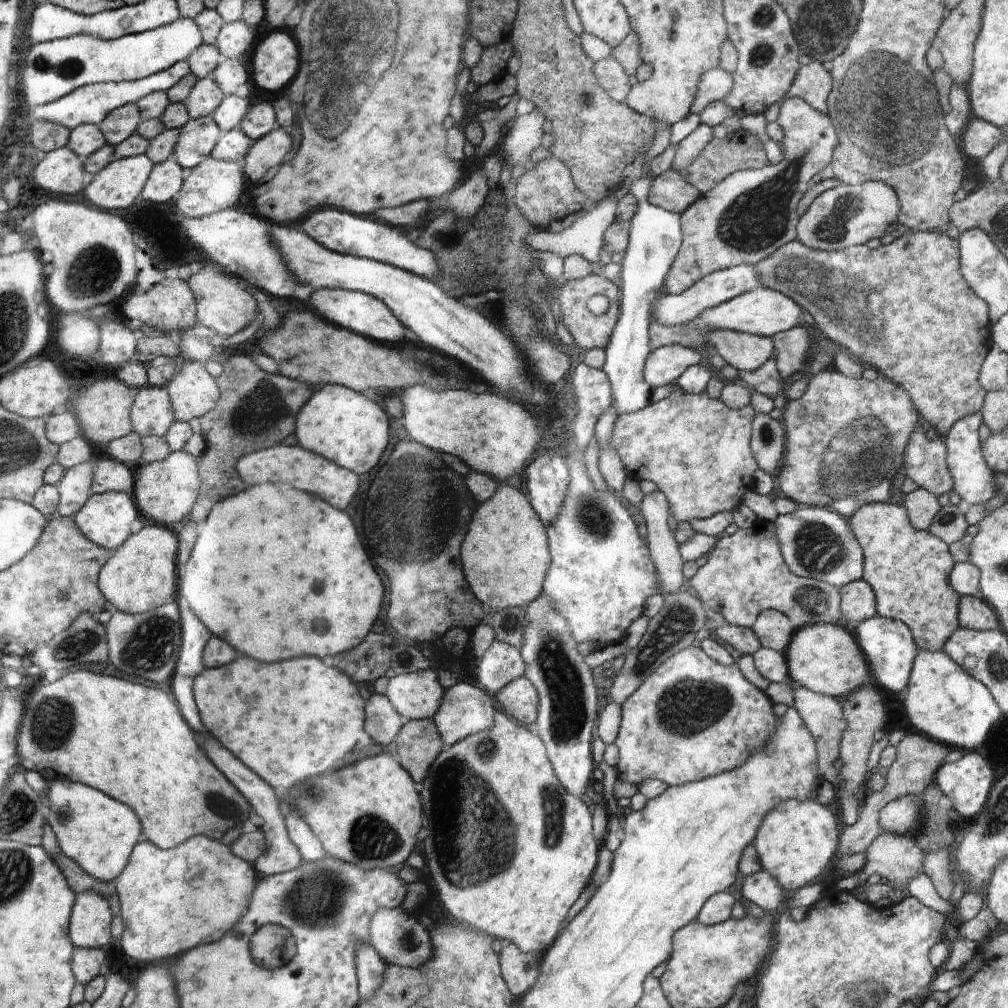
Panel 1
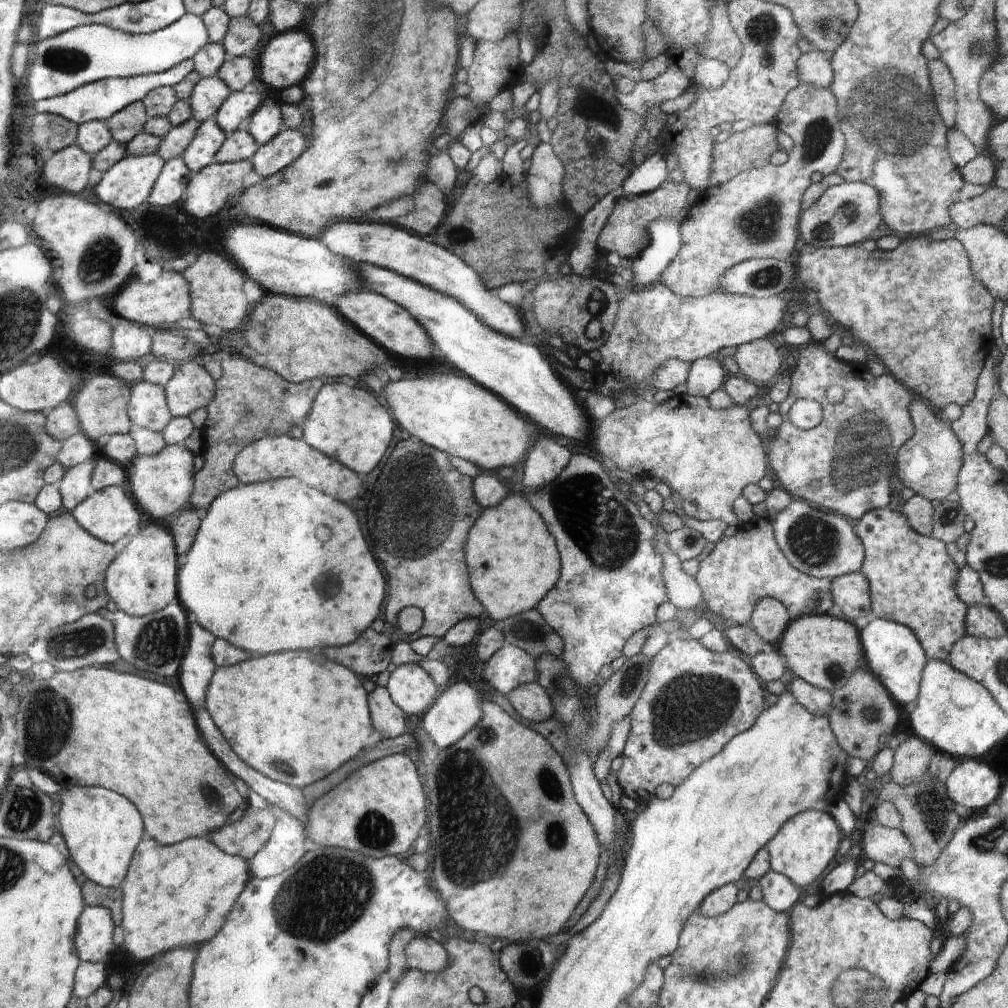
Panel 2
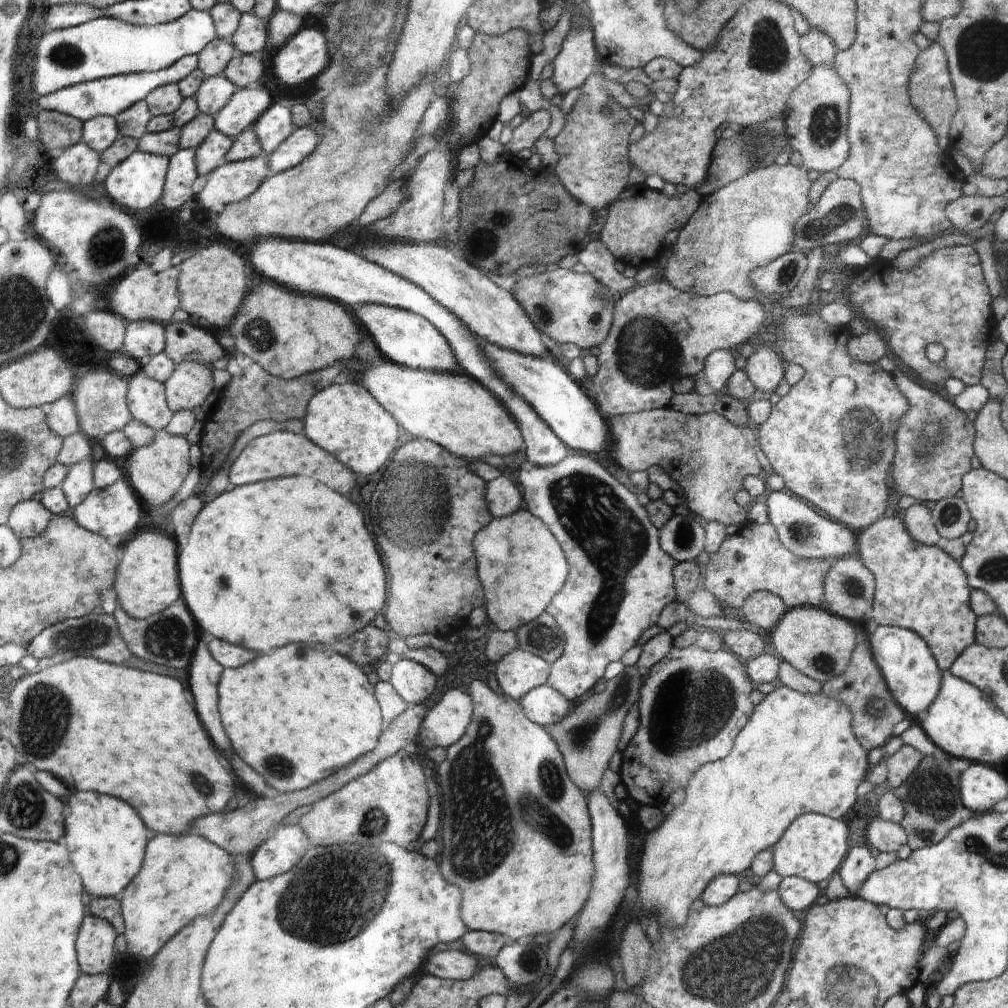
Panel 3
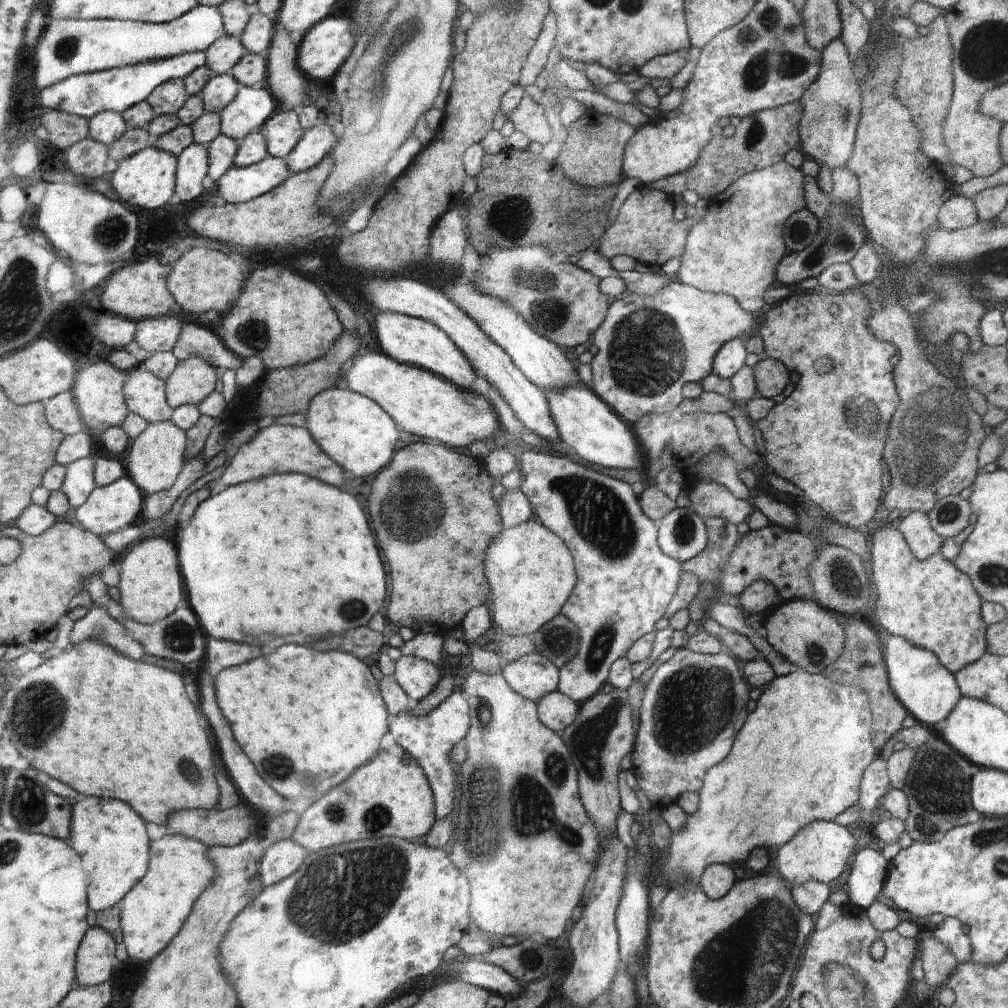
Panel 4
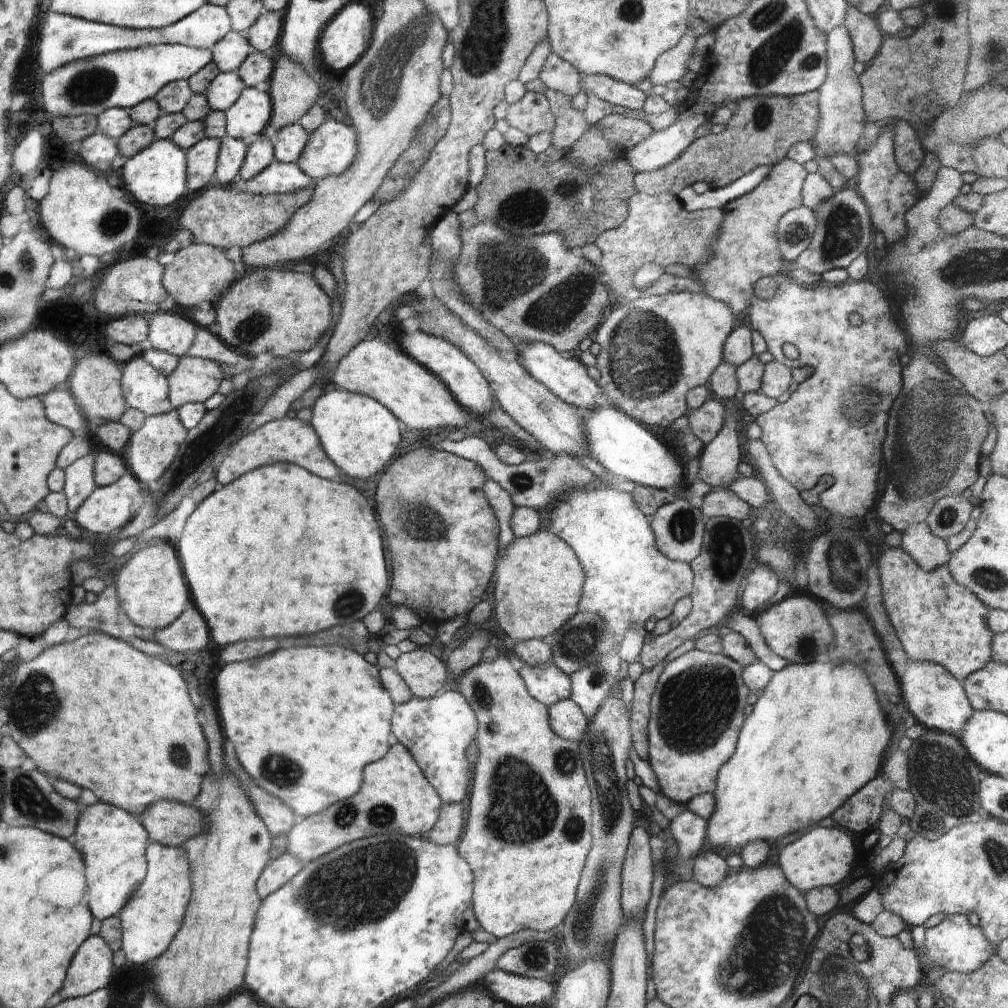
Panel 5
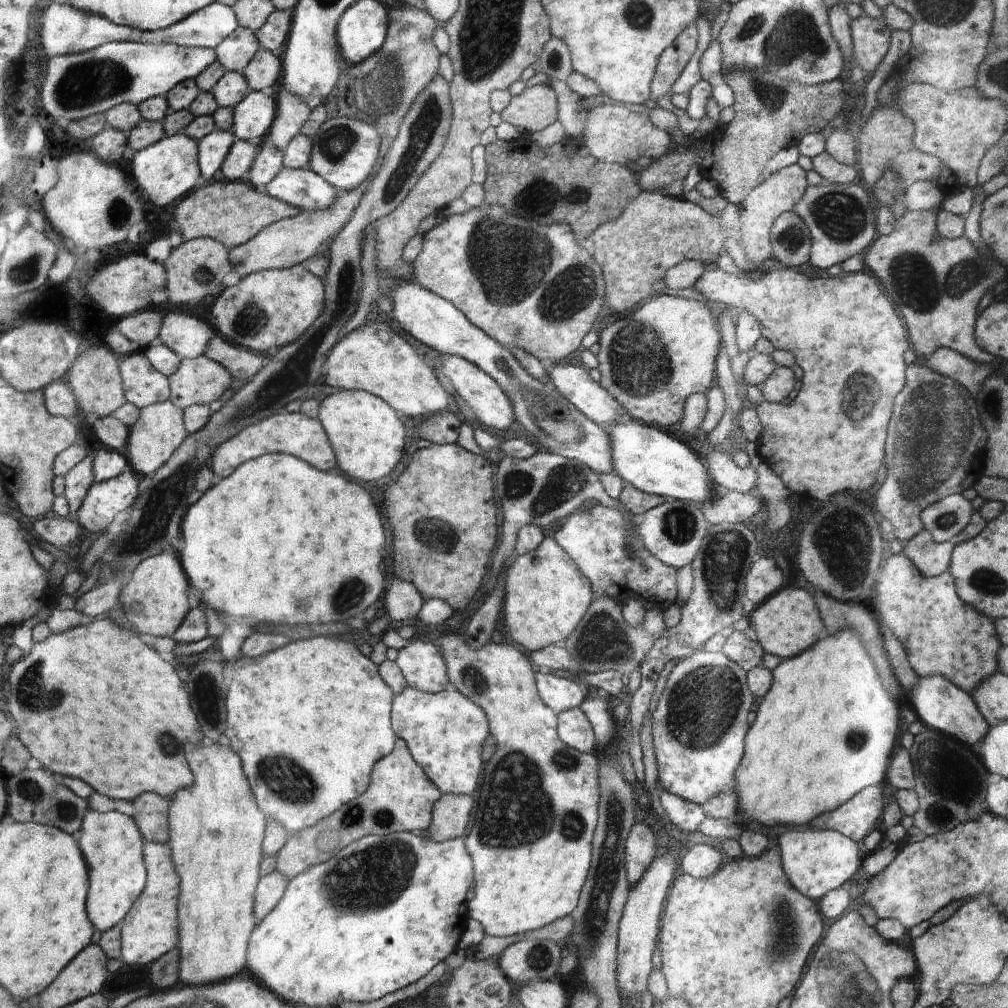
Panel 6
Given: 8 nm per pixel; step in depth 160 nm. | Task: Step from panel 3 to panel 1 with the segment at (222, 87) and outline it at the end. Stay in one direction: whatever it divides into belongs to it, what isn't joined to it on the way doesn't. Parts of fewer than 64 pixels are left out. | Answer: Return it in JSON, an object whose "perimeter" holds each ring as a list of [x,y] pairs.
{"perimeter":[[[208,77],[197,79],[184,103],[190,118],[197,119],[212,114],[224,97],[214,79]]]}

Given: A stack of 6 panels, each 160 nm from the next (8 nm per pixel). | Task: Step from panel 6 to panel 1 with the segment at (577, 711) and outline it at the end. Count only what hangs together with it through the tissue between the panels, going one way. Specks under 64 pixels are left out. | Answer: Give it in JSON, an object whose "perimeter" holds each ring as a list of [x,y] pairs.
{"perimeter":[[[515,678],[495,696],[504,713],[512,715],[522,725],[534,726],[539,712],[539,693],[531,679]]]}

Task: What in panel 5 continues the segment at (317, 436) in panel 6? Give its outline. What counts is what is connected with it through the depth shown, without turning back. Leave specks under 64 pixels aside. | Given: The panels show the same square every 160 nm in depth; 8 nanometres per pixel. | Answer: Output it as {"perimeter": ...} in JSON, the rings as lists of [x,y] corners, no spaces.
{"perimeter":[[[283,417],[269,421],[256,428],[256,430],[242,436],[234,446],[230,446],[219,458],[212,470],[220,484],[228,485],[254,469],[276,462],[290,463],[299,467],[304,466],[306,470],[312,470],[312,474],[316,474],[320,478],[328,478],[328,480],[336,480],[338,478],[338,468],[336,468],[331,457],[323,449],[315,427],[310,422],[304,422],[296,417]]]}

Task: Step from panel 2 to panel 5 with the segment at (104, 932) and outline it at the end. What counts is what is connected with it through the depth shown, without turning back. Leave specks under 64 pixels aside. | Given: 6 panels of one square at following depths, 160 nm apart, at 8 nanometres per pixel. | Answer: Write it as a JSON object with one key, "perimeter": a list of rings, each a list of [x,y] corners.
{"perimeter":[[[95,931],[80,944],[72,957],[64,988],[57,1000],[83,997],[98,988],[106,988],[112,970],[112,949],[105,938]]]}

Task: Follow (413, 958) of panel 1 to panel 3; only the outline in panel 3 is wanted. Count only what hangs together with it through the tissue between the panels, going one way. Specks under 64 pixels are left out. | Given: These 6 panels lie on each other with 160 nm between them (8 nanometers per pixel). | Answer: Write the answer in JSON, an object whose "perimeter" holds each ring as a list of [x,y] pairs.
{"perimeter":[[[447,949],[432,954],[423,964],[423,968],[435,977],[464,980],[477,971],[478,957],[472,953],[464,954],[460,950]]]}

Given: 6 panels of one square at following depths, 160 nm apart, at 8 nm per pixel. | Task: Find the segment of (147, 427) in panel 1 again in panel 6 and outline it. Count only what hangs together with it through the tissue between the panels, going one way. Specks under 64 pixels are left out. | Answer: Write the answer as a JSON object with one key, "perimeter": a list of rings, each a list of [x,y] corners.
{"perimeter":[[[143,350],[124,356],[124,386],[128,386],[128,402],[139,409],[168,400],[168,376],[151,365]]]}

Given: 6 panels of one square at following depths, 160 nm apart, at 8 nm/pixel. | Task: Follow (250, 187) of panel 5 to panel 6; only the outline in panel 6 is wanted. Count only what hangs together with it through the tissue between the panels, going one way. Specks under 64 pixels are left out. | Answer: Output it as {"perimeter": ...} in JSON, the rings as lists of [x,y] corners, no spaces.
{"perimeter":[[[283,167],[270,182],[264,185],[266,194],[302,211],[327,209],[340,193],[315,171]]]}

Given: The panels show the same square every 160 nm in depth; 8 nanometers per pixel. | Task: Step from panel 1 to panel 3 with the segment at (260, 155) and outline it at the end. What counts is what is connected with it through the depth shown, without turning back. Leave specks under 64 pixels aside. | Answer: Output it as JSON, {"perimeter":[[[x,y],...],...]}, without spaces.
{"perimeter":[[[297,128],[279,148],[270,154],[270,172],[279,173],[290,170],[302,162],[319,146],[320,136],[310,128]]]}

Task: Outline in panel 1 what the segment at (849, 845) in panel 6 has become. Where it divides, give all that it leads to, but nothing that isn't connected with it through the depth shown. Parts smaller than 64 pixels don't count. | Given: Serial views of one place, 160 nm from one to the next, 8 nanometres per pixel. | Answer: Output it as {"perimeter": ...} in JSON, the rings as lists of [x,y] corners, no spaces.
{"perimeter":[[[816,799],[780,801],[778,806],[763,818],[762,825],[759,826],[759,832],[756,833],[752,844],[757,850],[762,869],[770,874],[771,877],[774,877],[783,888],[785,894],[789,895],[798,892],[798,888],[802,889],[802,886],[806,886],[806,884],[810,885],[810,882],[814,882],[824,872],[824,868],[828,866],[828,862],[834,856],[836,846],[838,846],[836,818],[830,812],[830,808],[826,808],[826,805],[818,804]]]}

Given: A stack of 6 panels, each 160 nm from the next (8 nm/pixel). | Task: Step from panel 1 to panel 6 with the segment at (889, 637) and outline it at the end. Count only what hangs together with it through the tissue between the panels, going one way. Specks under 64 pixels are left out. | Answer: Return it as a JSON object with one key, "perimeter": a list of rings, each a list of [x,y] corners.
{"perimeter":[[[920,675],[911,688],[911,693],[913,711],[924,725],[951,734],[970,746],[978,744],[986,734],[989,724],[979,711],[974,696],[957,687],[952,681],[938,675]]]}

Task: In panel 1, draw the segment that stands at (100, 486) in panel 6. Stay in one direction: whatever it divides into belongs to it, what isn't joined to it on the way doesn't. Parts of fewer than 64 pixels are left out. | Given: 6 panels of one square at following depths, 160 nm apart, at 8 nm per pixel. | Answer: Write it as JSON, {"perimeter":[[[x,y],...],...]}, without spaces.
{"perimeter":[[[108,491],[91,494],[84,506],[72,517],[75,519],[76,526],[90,542],[112,553],[126,544],[126,538],[130,537],[130,524],[136,520],[136,516],[138,516],[136,506],[132,504],[128,493]]]}

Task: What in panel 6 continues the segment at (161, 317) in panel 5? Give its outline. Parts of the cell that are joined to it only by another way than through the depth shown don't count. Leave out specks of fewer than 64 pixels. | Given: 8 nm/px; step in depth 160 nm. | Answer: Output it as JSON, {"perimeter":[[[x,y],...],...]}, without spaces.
{"perimeter":[[[178,312],[166,314],[160,330],[162,344],[175,351],[182,360],[204,356],[215,334],[213,323]]]}

